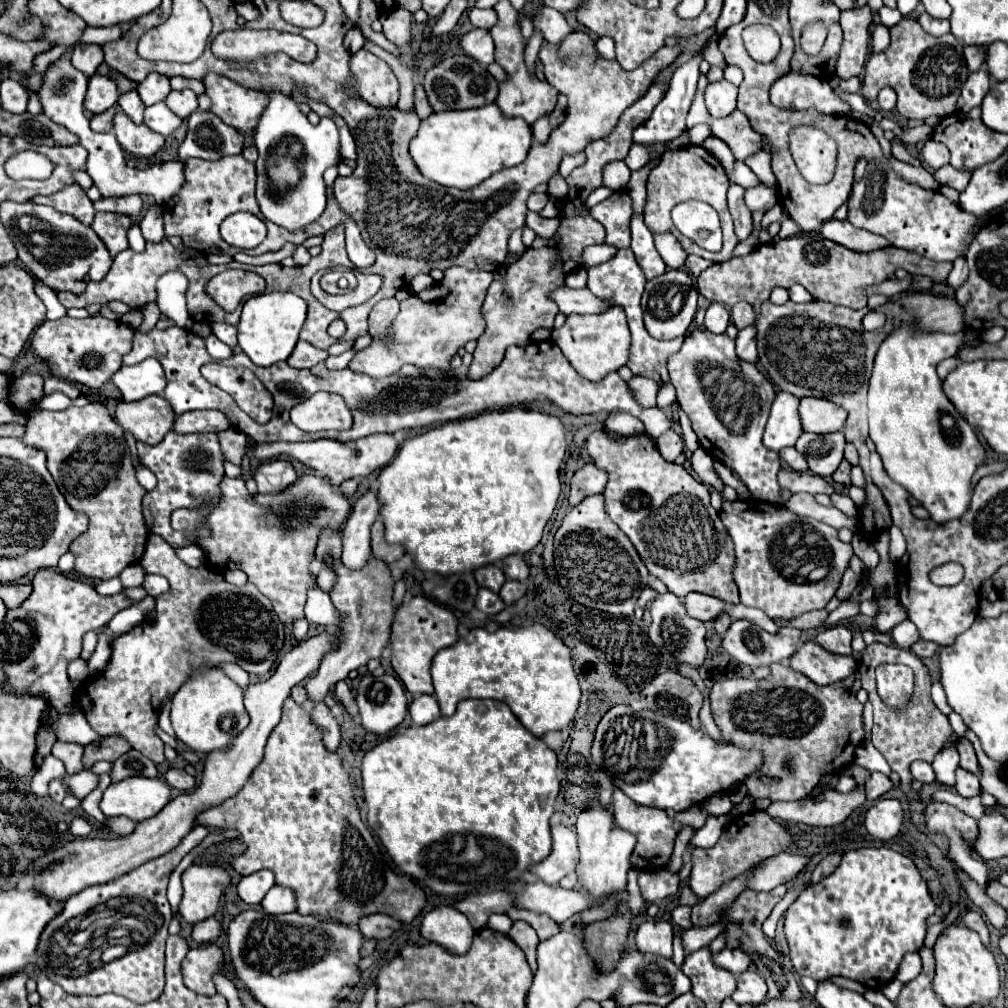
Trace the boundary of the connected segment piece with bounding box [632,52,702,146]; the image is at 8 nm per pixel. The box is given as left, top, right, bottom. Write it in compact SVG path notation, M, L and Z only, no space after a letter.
M698 52L692 60L688 60L686 64L682 64L674 72L674 76L670 80L670 88L668 88L666 96L654 108L652 116L632 130L632 142L634 144L648 146L648 144L654 144L654 142L668 142L668 140L680 136L686 130L686 114L688 114L692 98L696 96L696 90L698 90L698 76L700 76L698 64L700 64L700 58L702 58L702 52Z

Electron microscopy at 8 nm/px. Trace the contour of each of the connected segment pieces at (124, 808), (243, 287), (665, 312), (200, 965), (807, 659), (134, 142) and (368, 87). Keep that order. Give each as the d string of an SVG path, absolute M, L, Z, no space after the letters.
M132 776L104 790L100 810L110 816L126 816L134 822L156 816L170 802L170 786L158 778Z
M226 270L208 280L206 294L224 310L234 312L236 306L246 298L264 292L266 282L254 272Z
M666 270L662 276L654 278L646 284L646 290L642 294L642 310L644 310L644 324L648 334L652 338L660 340L672 340L678 336L684 336L688 326L694 320L696 308L698 308L698 292L694 288L692 278L684 270Z
M202 944L198 948L192 948L182 962L184 984L204 996L216 994L212 976L222 970L222 964L224 954L216 944Z
M804 642L802 648L788 660L790 668L804 674L818 686L848 678L856 670L856 660L850 656L836 656L824 652L816 642Z
M122 110L114 116L114 134L120 146L138 158L150 158L164 146L164 136L152 132L146 124L134 124Z
M358 50L350 60L352 74L358 78L358 94L372 106L388 108L398 102L398 80L390 66L378 56Z

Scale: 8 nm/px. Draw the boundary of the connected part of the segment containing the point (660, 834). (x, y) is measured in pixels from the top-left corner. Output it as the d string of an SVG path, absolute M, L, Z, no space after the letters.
M614 790L612 796L612 810L614 810L614 822L616 826L628 830L630 834L636 834L636 846L632 850L632 866L638 870L660 870L668 864L674 848L674 836L676 828L674 822L668 818L666 810L660 808L650 808L650 806L640 806L632 802L622 790Z

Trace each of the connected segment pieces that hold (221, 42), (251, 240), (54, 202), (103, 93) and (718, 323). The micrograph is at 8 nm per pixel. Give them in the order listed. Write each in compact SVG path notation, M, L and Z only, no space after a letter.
M248 28L226 30L226 32L220 32L212 40L210 46L218 58L224 58L228 62L254 62L258 58L278 54L278 52L284 52L298 62L312 62L316 58L316 46L310 40L296 36L296 34L278 32L278 30L252 30Z
M232 214L220 224L222 238L236 248L256 248L266 238L264 222L256 222L254 214Z
M74 182L74 186L64 186L62 190L58 190L52 196L36 196L36 198L32 198L32 202L52 206L54 210L58 210L62 214L70 214L86 226L90 226L94 220L92 202L86 196L86 192L80 188L80 184L76 184L76 182Z
M100 74L90 76L84 108L90 110L92 114L100 114L110 106L114 106L116 102L118 102L116 84L108 76L100 76Z
M710 304L710 308L706 310L706 318L704 318L706 330L720 334L720 332L726 332L728 324L730 324L728 308L722 304Z

